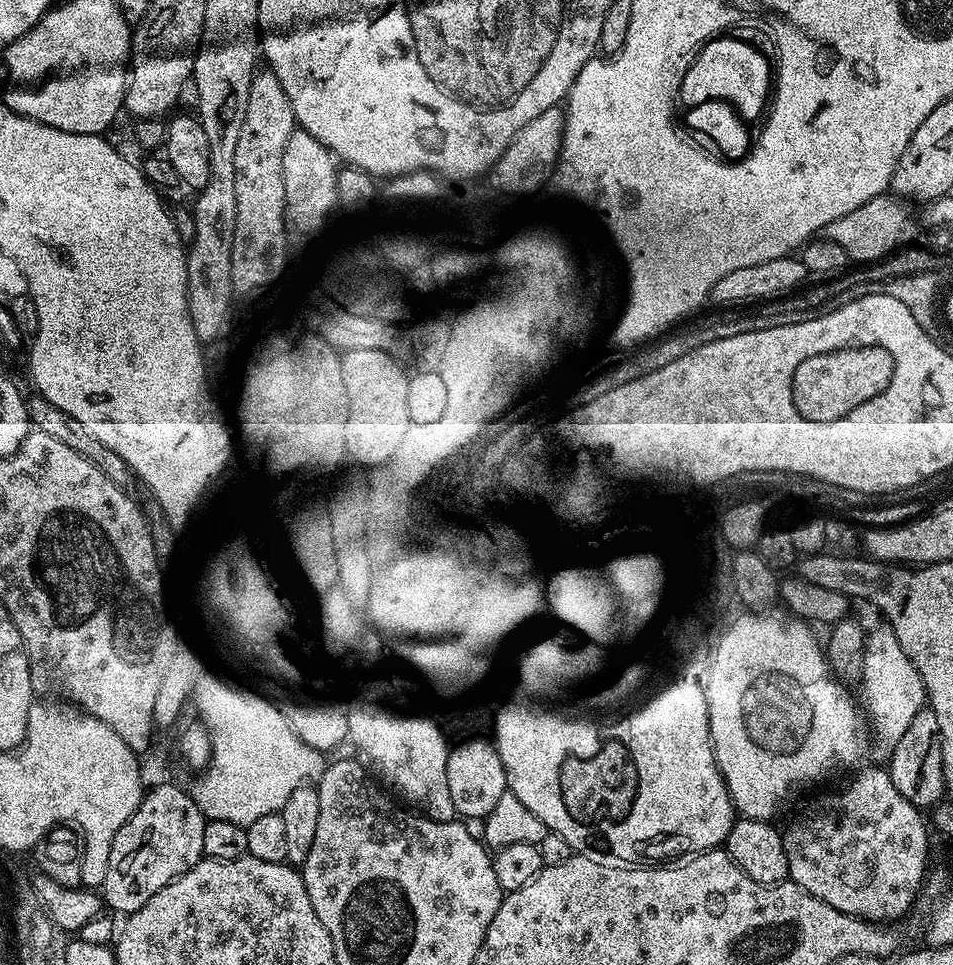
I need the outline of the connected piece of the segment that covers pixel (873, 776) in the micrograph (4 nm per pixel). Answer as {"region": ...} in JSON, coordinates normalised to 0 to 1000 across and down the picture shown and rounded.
{"region":[[[923,795],[915,796],[912,800],[905,800],[896,805],[882,821],[854,830],[852,838],[828,862],[824,861],[822,863],[823,880],[827,890],[827,912],[836,916],[842,922],[854,926],[863,935],[875,939],[875,943],[884,943],[888,947],[900,950],[902,953],[914,953],[915,956],[924,960],[931,959],[933,955],[944,955],[940,953],[946,952],[956,943],[957,936],[960,935],[961,927],[964,926],[965,919],[970,916],[970,898],[974,895],[974,862],[976,863],[976,858],[971,847],[969,850],[965,846],[969,846],[966,838],[959,836],[955,831],[951,831],[951,827],[946,827],[946,823],[942,823],[942,818],[938,815],[931,798]]]}

